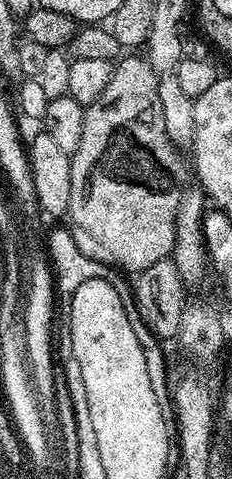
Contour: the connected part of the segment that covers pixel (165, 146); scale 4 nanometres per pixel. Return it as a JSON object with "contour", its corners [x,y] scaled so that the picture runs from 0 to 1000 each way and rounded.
{"contour":[[[517,119],[491,132],[478,157],[470,159],[470,175],[453,175],[453,192],[435,192],[435,200],[418,205],[401,219],[362,228],[366,267],[349,267],[349,301],[332,301],[332,309],[306,324],[306,409],[297,413],[297,434],[289,447],[306,466],[297,478],[315,501],[332,509],[332,518],[349,518],[349,526],[366,526],[366,534],[384,534],[401,543],[418,543],[435,551],[483,557],[517,568],[595,568],[642,559],[642,551],[677,551],[677,543],[741,537],[754,520],[754,470],[763,468],[763,443],[772,428],[789,415],[797,399],[810,395],[806,359],[815,367],[815,338],[784,330],[776,307],[746,301],[746,292],[728,292],[728,276],[711,271],[711,242],[694,234],[694,200],[685,198],[690,157],[634,129],[629,119],[599,121]]]}

